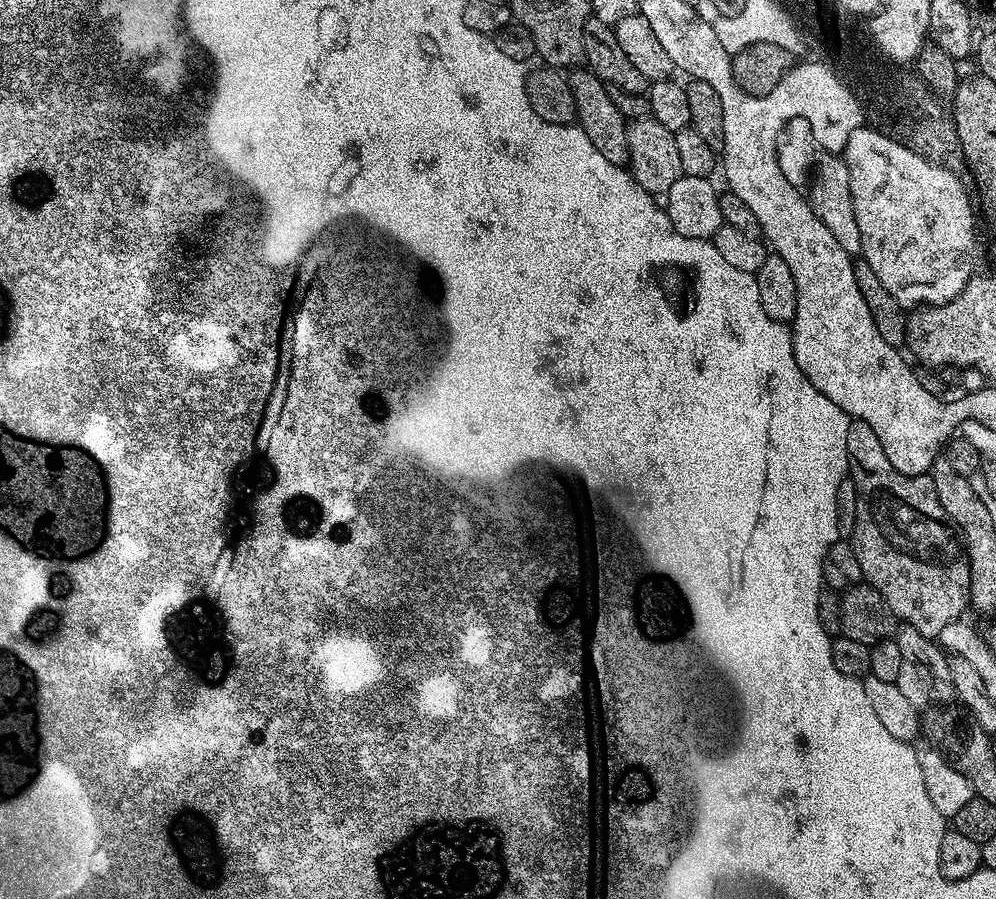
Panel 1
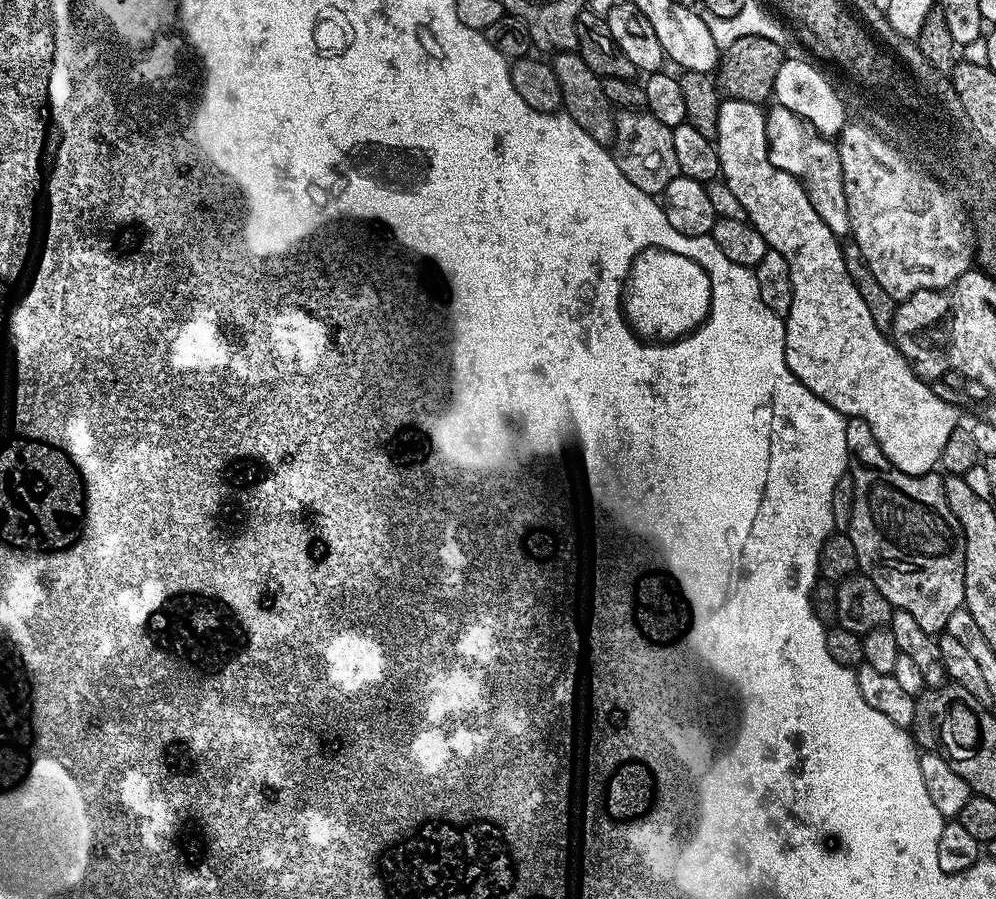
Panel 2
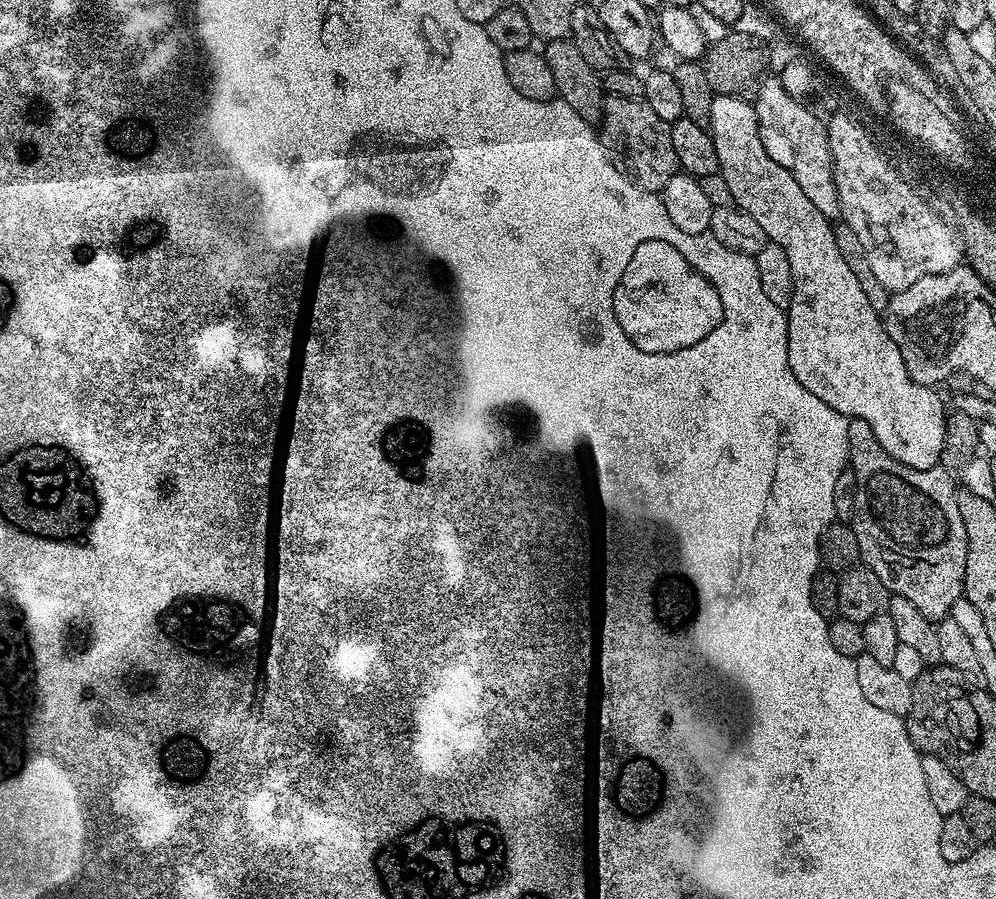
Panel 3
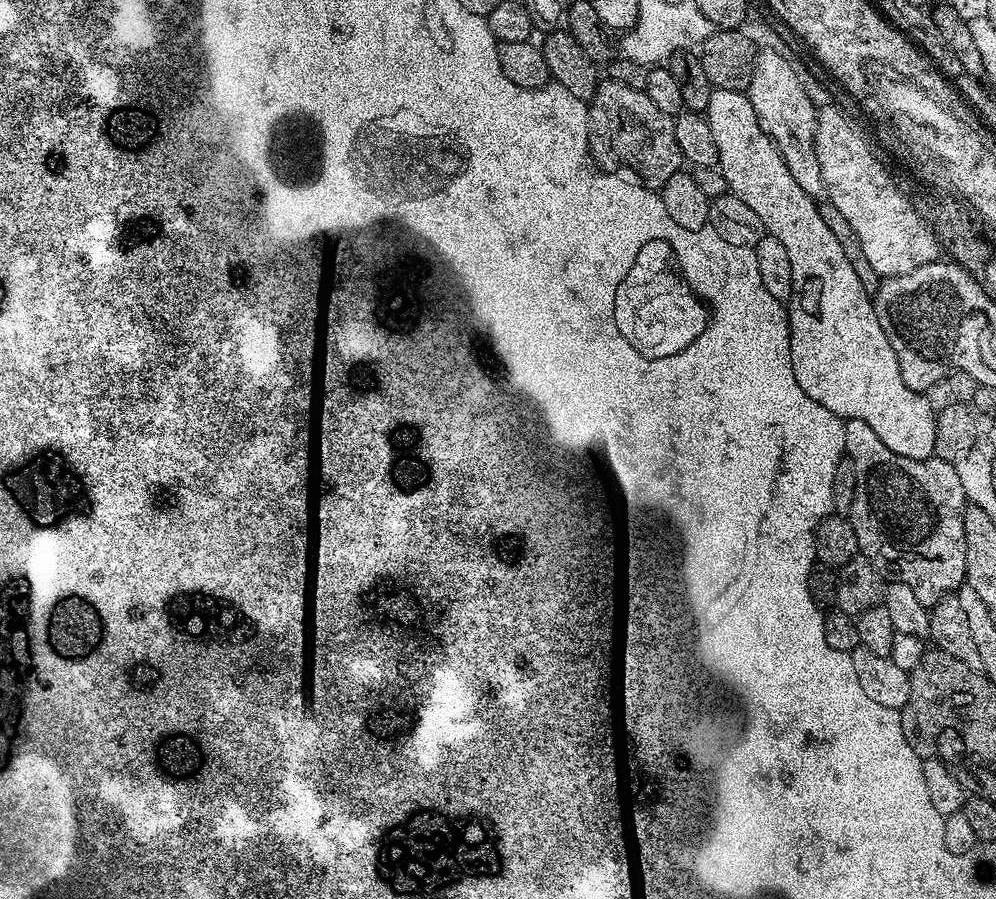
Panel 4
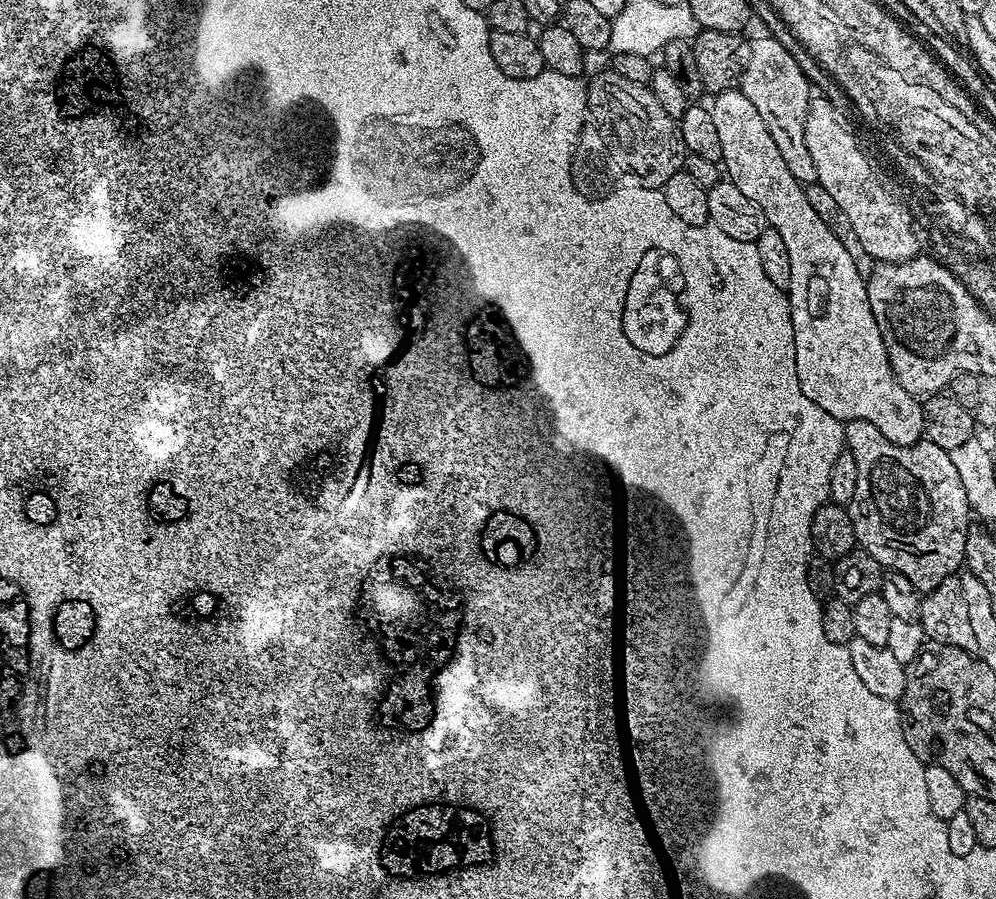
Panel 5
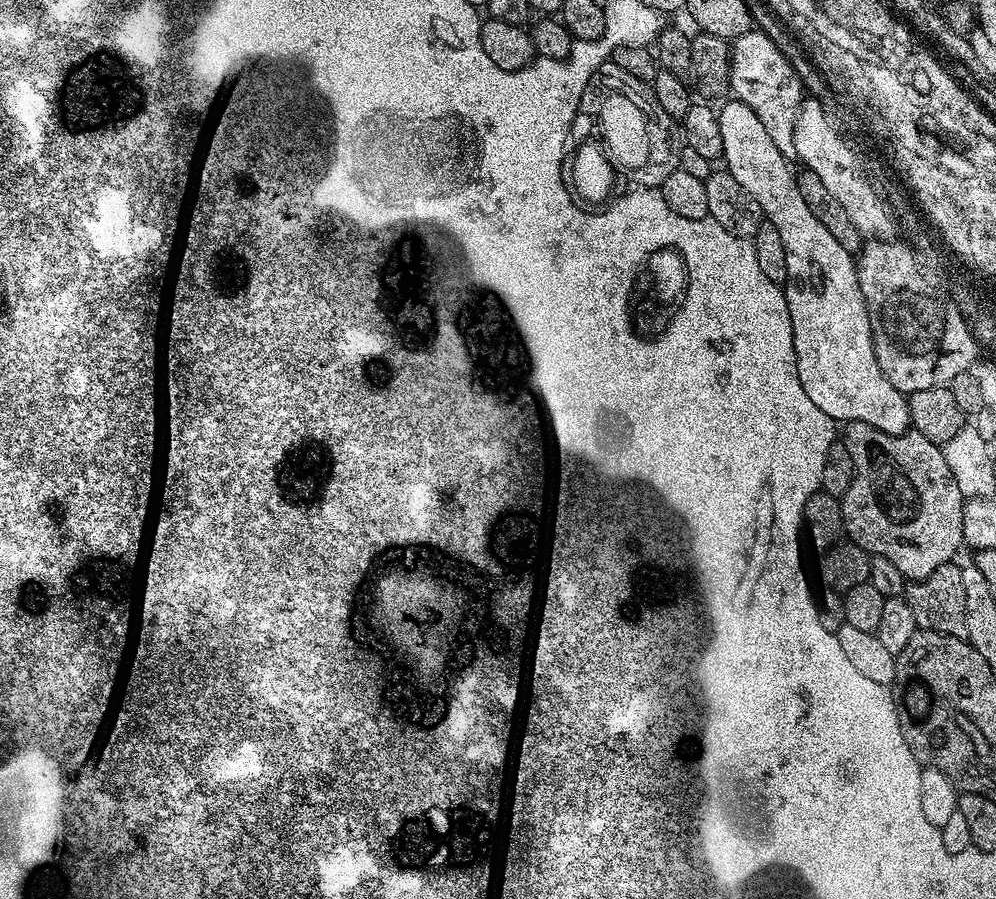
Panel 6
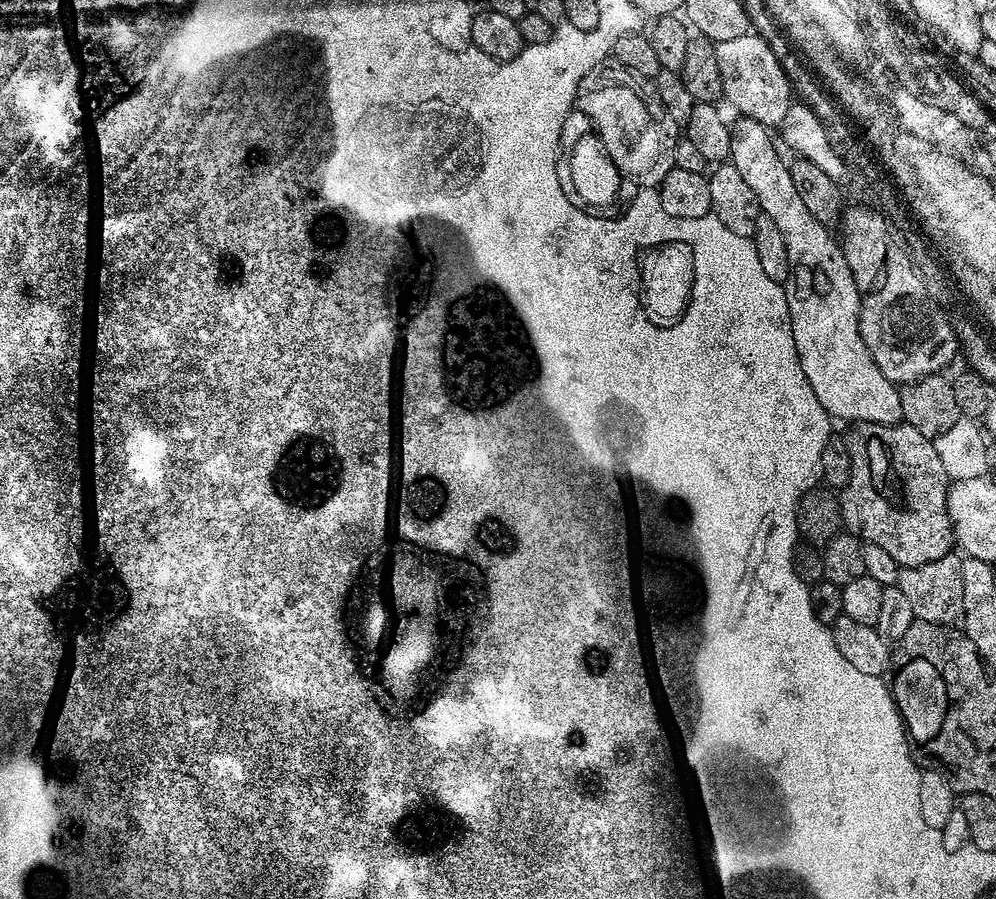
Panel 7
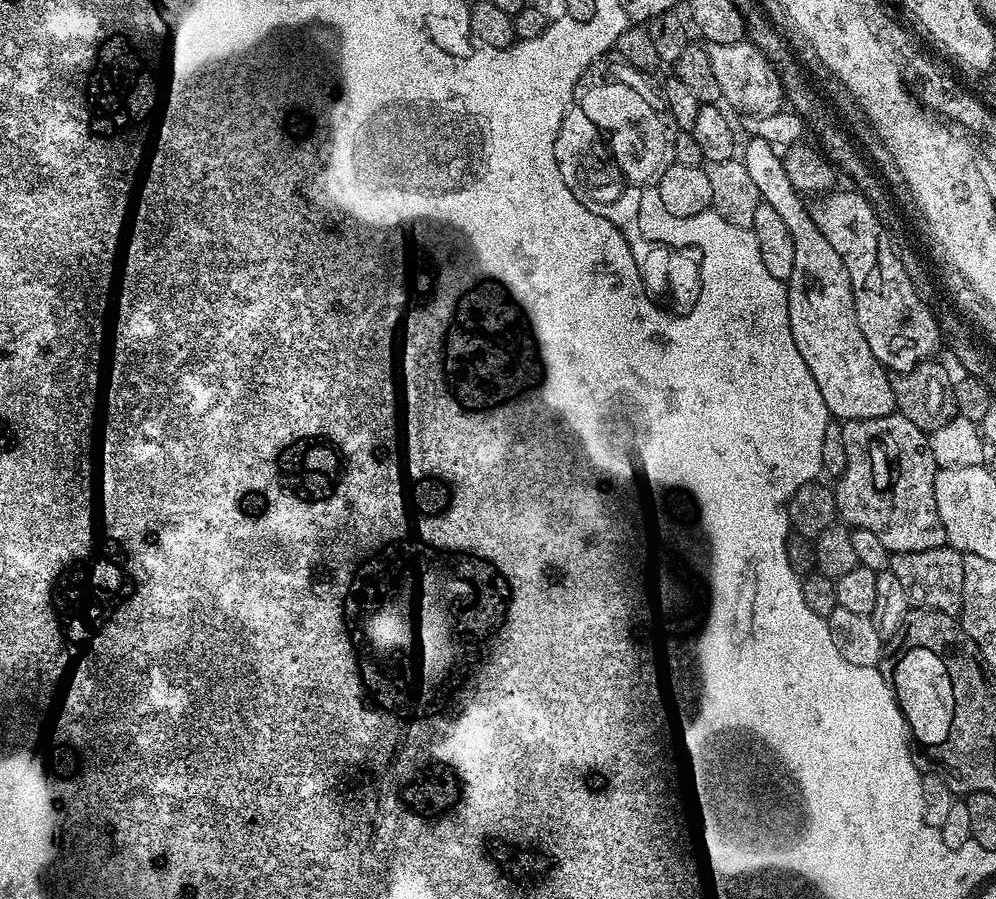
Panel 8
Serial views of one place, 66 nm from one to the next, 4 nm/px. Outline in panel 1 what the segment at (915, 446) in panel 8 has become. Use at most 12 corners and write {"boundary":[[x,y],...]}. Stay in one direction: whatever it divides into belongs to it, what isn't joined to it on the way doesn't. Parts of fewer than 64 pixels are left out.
{"boundary":[[846,430],[858,572],[939,637],[970,604],[968,551],[931,475]]}

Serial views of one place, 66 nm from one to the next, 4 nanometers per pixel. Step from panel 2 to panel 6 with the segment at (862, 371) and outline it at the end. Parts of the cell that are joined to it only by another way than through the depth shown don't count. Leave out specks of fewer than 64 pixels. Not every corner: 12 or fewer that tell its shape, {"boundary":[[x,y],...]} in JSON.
{"boundary":[[741,100],[726,170],[786,246],[798,378],[832,422],[909,431],[853,253]]}

